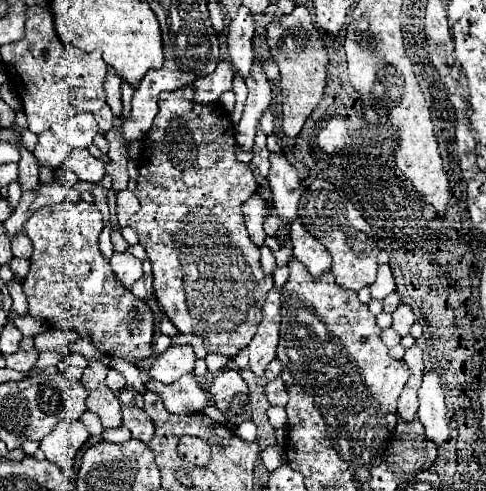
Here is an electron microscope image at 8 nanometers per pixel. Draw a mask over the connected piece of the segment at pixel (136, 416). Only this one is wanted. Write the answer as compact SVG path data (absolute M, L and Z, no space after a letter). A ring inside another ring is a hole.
M123 406L123 426L127 426L135 440L149 442L153 436L153 422L145 410L137 406Z

